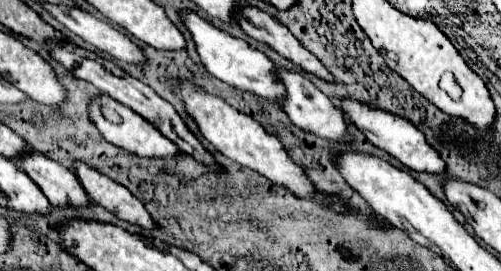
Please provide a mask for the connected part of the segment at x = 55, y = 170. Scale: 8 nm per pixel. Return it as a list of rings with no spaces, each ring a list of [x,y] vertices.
[[[41,153],[25,155],[17,163],[41,187],[51,205],[59,209],[81,209],[91,205],[89,195],[85,195],[85,189],[81,187],[81,183],[77,183],[77,175],[73,175],[73,167],[65,167],[57,161],[51,161]]]

